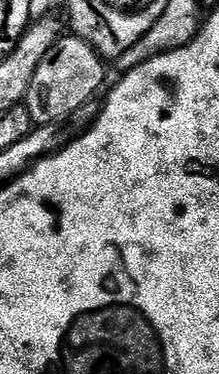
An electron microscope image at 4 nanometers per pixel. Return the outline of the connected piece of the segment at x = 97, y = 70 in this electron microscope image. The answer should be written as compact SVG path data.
M62 36L46 52L38 72L28 89L26 105L36 126L59 124L70 117L78 108L93 101L104 82L105 59L91 43L79 36Z

